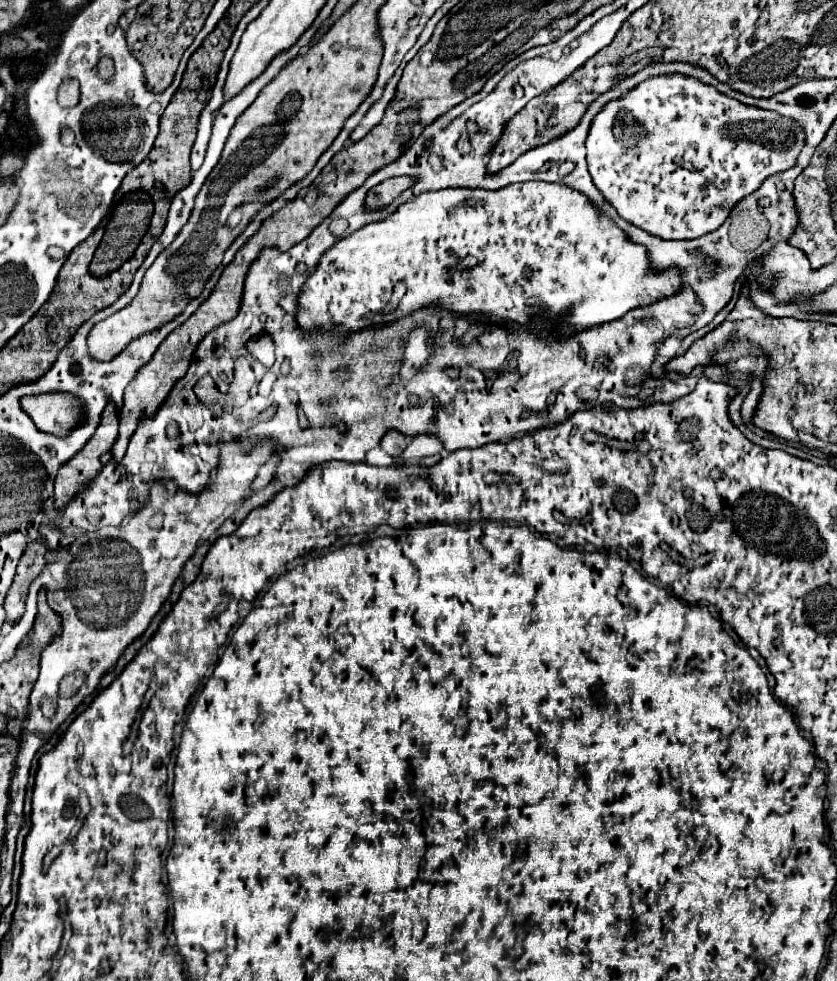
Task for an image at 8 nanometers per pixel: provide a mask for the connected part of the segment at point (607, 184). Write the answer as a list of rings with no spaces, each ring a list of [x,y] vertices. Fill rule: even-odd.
[[[660,74],[660,76],[646,78],[630,92],[622,94],[616,100],[610,100],[608,104],[602,106],[602,110],[594,116],[590,130],[588,130],[586,162],[588,162],[588,172],[592,176],[594,186],[602,192],[606,202],[610,202],[626,222],[630,222],[658,238],[664,238],[664,240],[690,240],[690,238],[698,238],[702,234],[716,230],[728,218],[732,206],[736,202],[740,202],[740,198],[752,194],[762,184],[764,178],[792,168],[796,164],[796,158],[798,158],[802,146],[804,146],[804,134],[802,134],[800,126],[796,126],[796,122],[792,122],[790,118],[784,118],[776,112],[768,112],[768,110],[762,110],[756,106],[746,106],[734,98],[728,98],[726,94],[718,92],[714,86],[708,86],[698,78],[684,76],[684,74]]]

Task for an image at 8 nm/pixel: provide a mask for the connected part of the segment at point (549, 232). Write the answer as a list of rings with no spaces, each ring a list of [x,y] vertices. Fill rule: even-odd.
[[[520,182],[520,184],[508,184],[506,188],[500,190],[482,190],[482,188],[444,188],[438,192],[426,192],[420,194],[412,200],[408,200],[406,204],[402,204],[392,216],[388,216],[386,220],[380,222],[372,222],[368,226],[364,226],[362,230],[356,230],[356,234],[344,238],[342,242],[338,242],[334,248],[330,248],[328,252],[324,252],[324,256],[318,262],[316,272],[308,278],[308,282],[304,284],[304,292],[300,294],[300,310],[298,310],[298,324],[300,326],[336,326],[342,332],[350,332],[350,330],[360,330],[372,324],[384,324],[384,322],[392,322],[400,316],[410,314],[412,310],[418,310],[422,306],[446,306],[458,314],[466,314],[466,316],[482,316],[484,320],[510,320],[510,322],[526,322],[532,314],[538,314],[540,308],[546,314],[558,314],[560,310],[572,310],[570,314],[570,322],[577,326],[579,330],[590,328],[604,322],[609,322],[621,318],[632,308],[642,306],[642,304],[650,304],[654,300],[660,300],[664,296],[676,294],[676,290],[680,288],[680,278],[674,270],[664,272],[664,274],[654,274],[648,266],[648,254],[644,250],[644,246],[640,244],[632,244],[628,242],[628,238],[624,238],[624,232],[618,230],[616,224],[612,224],[608,220],[608,216],[602,216],[596,212],[594,206],[590,206],[588,198],[568,186],[562,184],[548,184],[548,182]],[[396,282],[406,282],[406,294],[404,298],[398,302],[398,306],[394,310],[388,310],[388,306],[392,304],[392,288]]]

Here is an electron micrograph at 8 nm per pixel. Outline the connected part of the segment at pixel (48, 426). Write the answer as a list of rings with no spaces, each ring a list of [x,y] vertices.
[[[66,394],[24,396],[20,406],[34,420],[38,430],[52,432],[56,436],[68,434],[68,430],[72,430],[72,426],[76,426],[84,416],[82,406]]]

